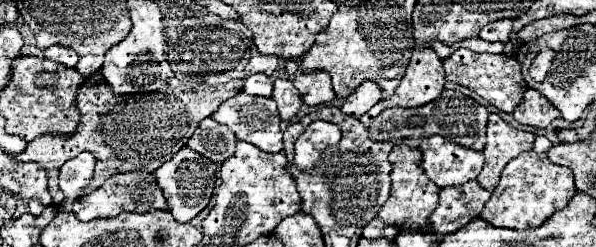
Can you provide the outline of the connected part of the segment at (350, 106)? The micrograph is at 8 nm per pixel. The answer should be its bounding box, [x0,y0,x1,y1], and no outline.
[341,81,382,117]

